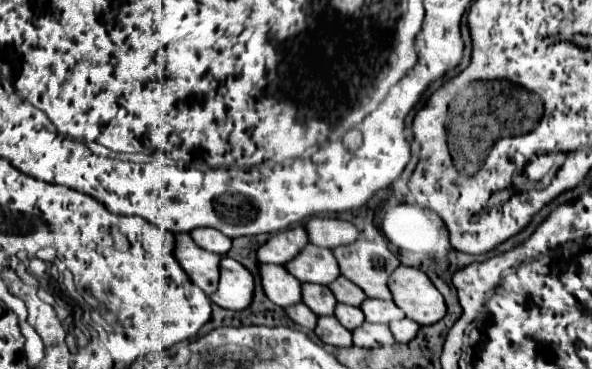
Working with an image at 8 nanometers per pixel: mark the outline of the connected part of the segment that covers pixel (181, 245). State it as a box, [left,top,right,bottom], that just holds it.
[174,233,224,295]

